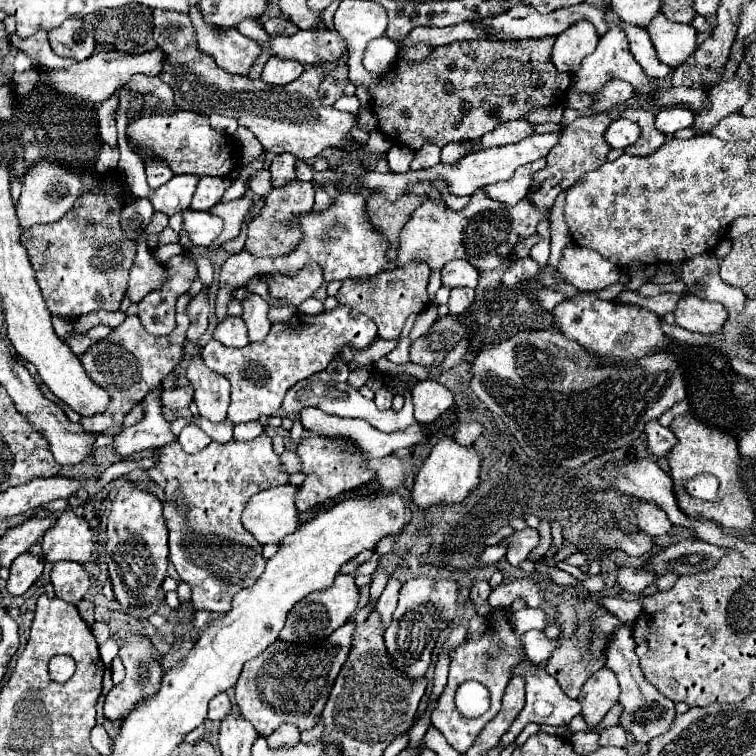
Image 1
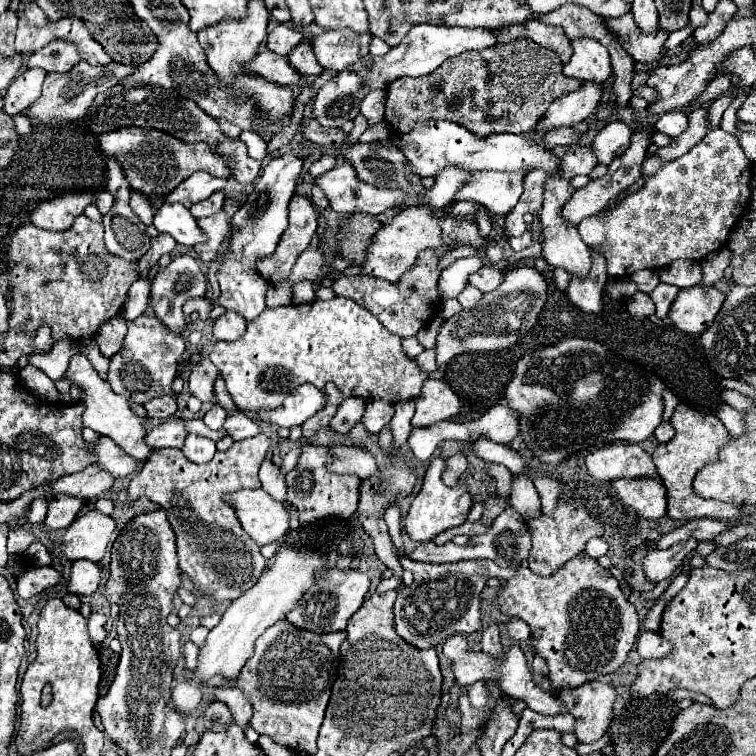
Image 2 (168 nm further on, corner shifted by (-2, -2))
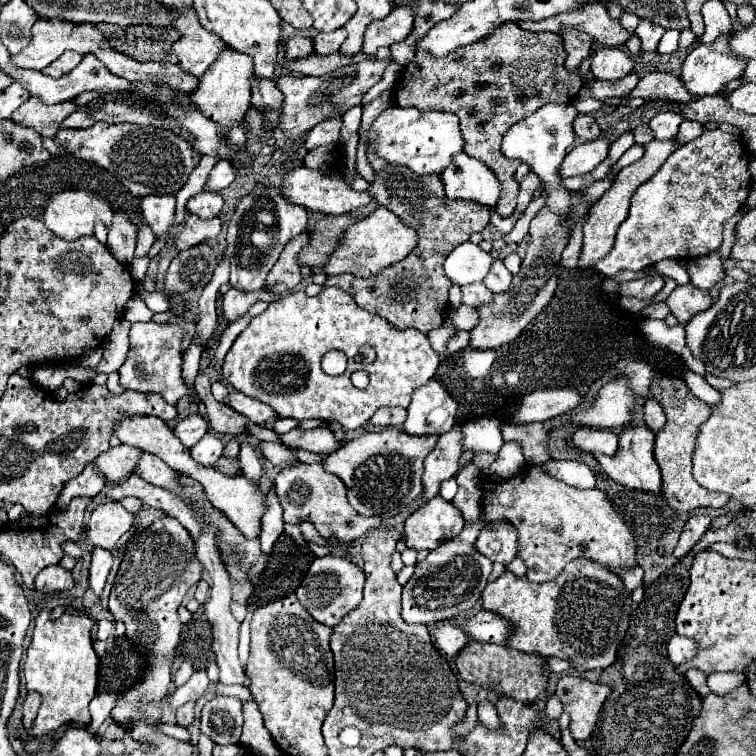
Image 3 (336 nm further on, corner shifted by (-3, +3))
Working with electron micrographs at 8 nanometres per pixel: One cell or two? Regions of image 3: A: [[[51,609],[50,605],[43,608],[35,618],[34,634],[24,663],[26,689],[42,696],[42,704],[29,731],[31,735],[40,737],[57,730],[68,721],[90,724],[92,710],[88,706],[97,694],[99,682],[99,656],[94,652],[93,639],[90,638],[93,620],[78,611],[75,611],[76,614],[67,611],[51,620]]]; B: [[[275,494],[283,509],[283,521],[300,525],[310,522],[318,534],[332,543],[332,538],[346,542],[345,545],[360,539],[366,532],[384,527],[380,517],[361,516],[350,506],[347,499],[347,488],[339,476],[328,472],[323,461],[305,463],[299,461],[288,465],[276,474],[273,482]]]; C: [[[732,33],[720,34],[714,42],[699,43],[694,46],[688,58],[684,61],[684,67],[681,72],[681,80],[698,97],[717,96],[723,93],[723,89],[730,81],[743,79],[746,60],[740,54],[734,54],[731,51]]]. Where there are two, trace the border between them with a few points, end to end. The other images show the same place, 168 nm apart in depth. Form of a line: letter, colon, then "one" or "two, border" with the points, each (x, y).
A: one
B: one
C: one

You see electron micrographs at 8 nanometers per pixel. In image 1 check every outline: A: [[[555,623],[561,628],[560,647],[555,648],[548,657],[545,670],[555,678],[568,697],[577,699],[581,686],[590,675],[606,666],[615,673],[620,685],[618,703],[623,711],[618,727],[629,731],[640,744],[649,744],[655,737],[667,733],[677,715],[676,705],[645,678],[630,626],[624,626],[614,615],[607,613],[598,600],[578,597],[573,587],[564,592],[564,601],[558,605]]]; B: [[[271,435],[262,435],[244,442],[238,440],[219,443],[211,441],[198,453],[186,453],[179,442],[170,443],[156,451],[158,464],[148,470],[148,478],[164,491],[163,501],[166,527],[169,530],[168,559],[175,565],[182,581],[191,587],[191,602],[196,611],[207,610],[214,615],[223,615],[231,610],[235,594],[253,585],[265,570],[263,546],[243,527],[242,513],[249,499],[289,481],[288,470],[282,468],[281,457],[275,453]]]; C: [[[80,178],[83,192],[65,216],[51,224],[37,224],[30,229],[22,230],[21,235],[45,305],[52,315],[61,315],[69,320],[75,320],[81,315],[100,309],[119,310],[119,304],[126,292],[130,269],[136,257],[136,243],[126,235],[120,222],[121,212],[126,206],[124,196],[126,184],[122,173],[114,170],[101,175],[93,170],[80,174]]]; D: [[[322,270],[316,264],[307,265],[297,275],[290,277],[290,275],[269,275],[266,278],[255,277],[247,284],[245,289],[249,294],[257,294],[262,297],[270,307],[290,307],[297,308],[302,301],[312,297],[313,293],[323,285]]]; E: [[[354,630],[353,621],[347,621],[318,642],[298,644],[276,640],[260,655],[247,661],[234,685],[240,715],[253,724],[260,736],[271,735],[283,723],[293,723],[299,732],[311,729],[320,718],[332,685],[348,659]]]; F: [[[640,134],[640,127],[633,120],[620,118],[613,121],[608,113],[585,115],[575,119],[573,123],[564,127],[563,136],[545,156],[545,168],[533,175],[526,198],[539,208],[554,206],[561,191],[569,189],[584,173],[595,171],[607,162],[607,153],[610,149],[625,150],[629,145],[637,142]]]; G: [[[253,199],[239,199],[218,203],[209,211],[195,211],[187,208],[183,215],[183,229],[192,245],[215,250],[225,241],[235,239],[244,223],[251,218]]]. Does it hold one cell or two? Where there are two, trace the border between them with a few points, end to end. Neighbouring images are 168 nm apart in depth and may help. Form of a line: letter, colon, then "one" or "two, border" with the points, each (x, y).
A: two, border (622, 625), (616, 627), (608, 638), (603, 652), (604, 665)
B: one
C: one
D: two, border (266, 278), (268, 293), (275, 299), (284, 301), (287, 304)
E: one
F: two, border (612, 120), (603, 134), (604, 140), (612, 147)
G: two, border (208, 212), (215, 214), (223, 222), (220, 233), (208, 248)

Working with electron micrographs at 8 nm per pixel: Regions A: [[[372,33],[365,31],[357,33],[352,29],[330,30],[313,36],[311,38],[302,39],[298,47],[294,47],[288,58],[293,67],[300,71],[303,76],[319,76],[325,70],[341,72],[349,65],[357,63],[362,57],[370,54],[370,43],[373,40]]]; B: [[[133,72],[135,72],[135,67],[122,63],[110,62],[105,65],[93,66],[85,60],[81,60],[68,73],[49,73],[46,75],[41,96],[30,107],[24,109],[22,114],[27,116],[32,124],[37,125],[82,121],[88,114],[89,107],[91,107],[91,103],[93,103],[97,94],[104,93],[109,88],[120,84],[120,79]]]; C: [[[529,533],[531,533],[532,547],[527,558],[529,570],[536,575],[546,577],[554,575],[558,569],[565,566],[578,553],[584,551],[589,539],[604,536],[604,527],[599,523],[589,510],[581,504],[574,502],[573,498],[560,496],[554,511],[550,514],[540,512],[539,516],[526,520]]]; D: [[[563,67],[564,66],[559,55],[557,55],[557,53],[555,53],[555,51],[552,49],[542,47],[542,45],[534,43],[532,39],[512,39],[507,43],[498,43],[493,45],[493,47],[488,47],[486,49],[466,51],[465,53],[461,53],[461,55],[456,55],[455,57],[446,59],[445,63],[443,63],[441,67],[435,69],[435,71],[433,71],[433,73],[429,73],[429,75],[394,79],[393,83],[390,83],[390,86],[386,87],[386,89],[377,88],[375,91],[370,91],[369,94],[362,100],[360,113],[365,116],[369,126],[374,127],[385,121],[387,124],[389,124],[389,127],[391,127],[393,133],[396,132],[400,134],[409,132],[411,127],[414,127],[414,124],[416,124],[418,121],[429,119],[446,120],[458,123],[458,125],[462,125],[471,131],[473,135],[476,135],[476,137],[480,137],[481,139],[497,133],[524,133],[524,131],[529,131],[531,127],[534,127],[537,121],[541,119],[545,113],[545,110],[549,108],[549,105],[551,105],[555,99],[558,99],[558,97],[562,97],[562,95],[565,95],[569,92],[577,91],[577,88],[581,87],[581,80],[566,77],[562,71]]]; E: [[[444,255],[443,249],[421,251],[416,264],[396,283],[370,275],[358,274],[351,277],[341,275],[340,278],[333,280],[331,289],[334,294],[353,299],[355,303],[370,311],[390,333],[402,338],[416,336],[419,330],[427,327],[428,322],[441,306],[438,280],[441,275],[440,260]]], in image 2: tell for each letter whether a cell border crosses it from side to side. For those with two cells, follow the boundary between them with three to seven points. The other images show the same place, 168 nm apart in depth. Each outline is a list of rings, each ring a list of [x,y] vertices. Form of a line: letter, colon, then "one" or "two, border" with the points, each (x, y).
A: two, border (311, 38), (310, 45), (312, 51), (317, 61), (326, 69)
B: one
C: one
D: two, border (386, 89), (385, 105), (384, 120)
E: one

